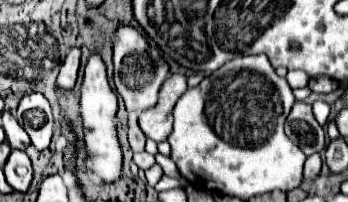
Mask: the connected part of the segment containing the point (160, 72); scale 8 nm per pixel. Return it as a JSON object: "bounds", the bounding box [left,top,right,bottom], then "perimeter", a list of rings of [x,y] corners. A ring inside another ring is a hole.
{"bounds":[113,27,169,111],"perimeter":[[[119,27],[113,45],[115,65],[115,89],[123,97],[127,111],[145,111],[157,103],[157,93],[169,75],[169,65],[159,55],[157,47],[151,47],[147,37],[133,27]]]}

